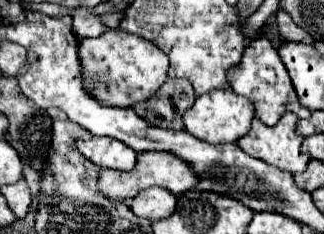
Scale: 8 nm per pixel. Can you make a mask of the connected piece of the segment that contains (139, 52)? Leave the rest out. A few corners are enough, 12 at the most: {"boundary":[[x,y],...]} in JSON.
{"boundary":[[120,29],[80,39],[86,91],[108,107],[150,99],[162,49]]}

